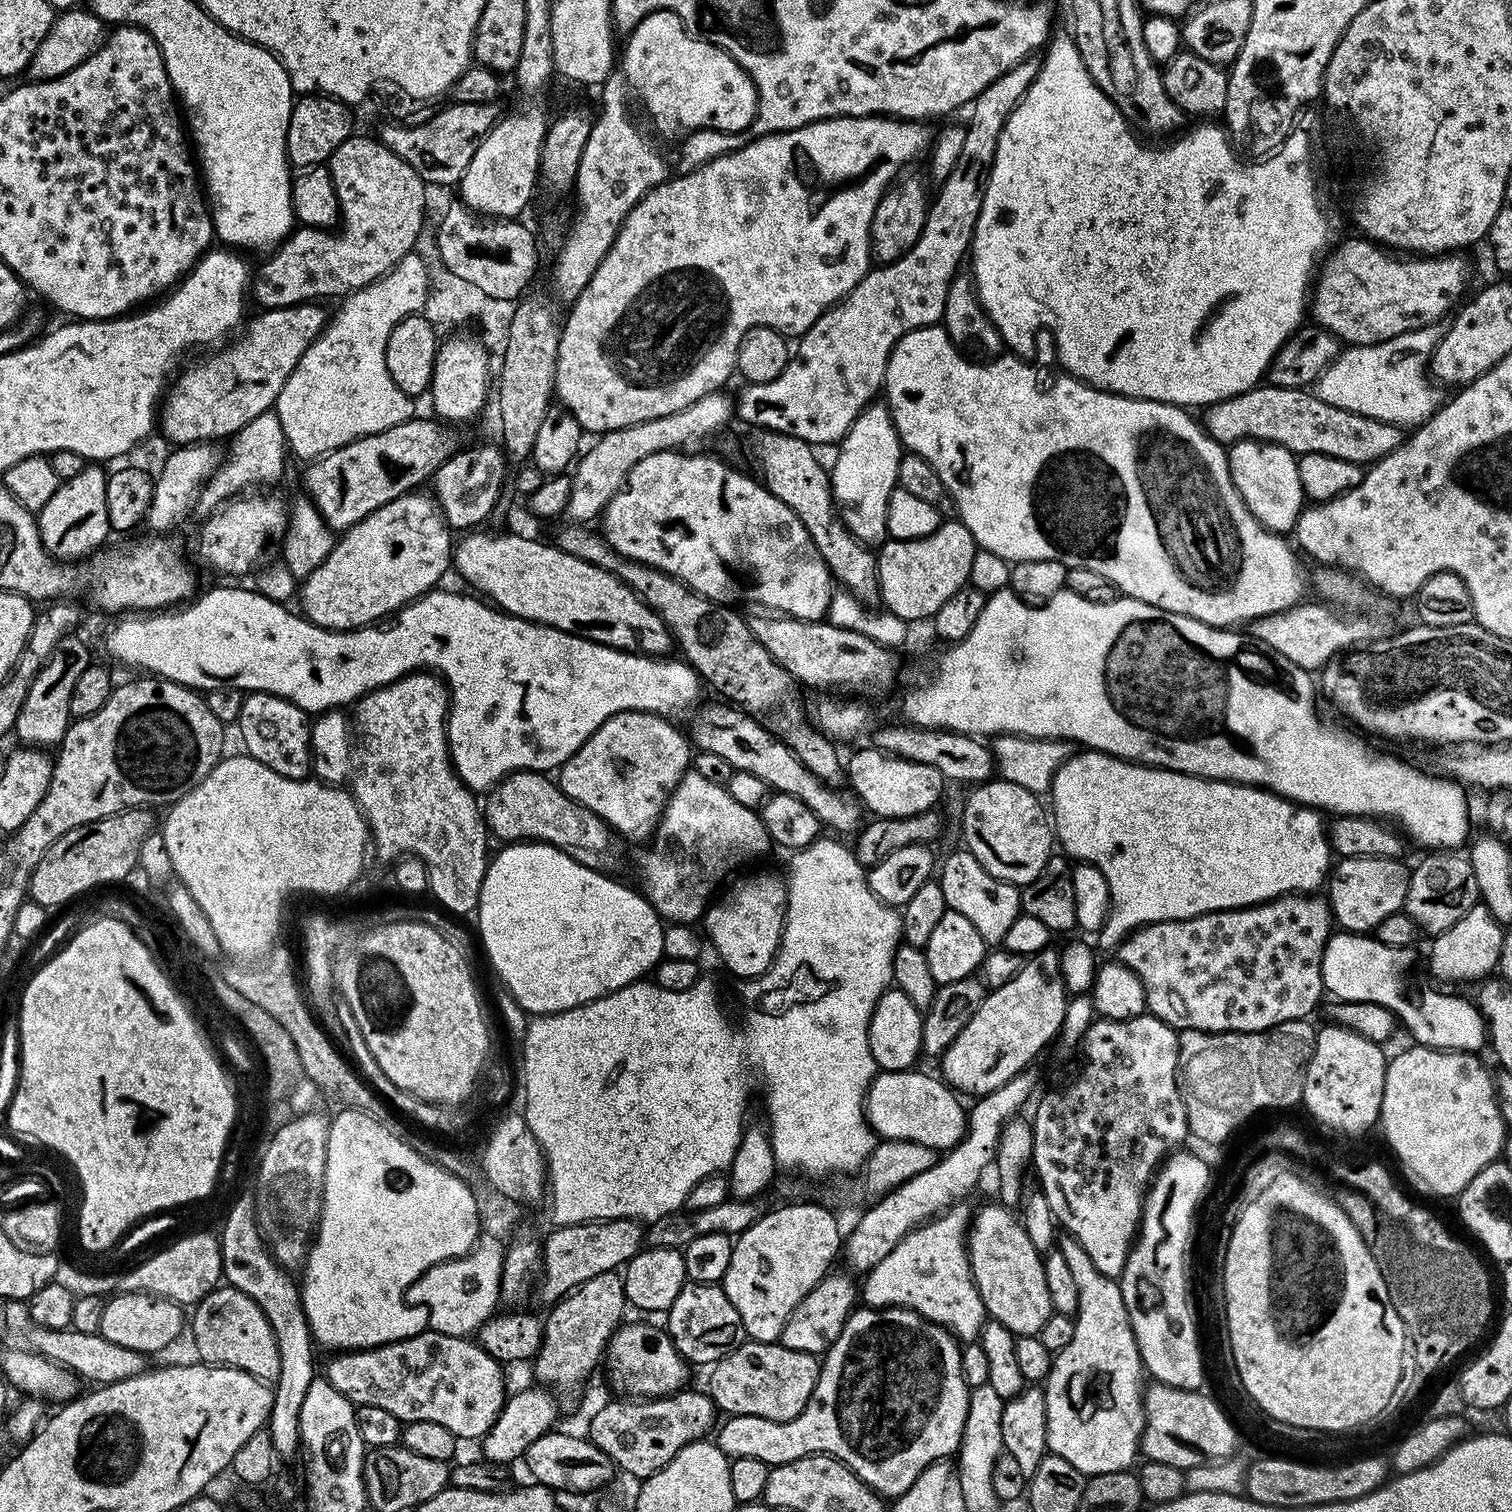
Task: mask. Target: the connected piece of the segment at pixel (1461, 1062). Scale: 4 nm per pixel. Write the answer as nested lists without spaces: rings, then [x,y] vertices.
[[[1409,1046],[1405,1052],[1400,1052],[1396,1057],[1387,1061],[1388,1069],[1386,1070],[1386,1078],[1384,1079],[1384,1093],[1382,1094],[1382,1106],[1380,1107],[1379,1127],[1384,1127],[1384,1136],[1388,1139],[1388,1144],[1392,1147],[1392,1152],[1408,1167],[1408,1172],[1425,1188],[1428,1192],[1433,1192],[1436,1196],[1452,1196],[1459,1197],[1464,1187],[1470,1182],[1470,1178],[1474,1178],[1474,1174],[1478,1174],[1478,1170],[1482,1170],[1487,1164],[1493,1163],[1503,1153],[1504,1142],[1506,1139],[1506,1129],[1504,1127],[1504,1119],[1500,1113],[1500,1107],[1496,1101],[1496,1085],[1494,1083],[1493,1073],[1484,1069],[1484,1064],[1479,1060],[1479,1055],[1473,1054],[1468,1050],[1441,1050],[1437,1048],[1425,1048],[1419,1046]]]

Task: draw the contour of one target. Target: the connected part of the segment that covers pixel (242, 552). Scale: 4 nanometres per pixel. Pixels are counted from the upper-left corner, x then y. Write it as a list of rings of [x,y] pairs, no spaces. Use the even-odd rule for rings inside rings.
[[[241,494],[221,504],[220,507],[217,508],[216,511],[213,512],[211,516],[207,517],[207,519],[203,521],[204,525],[202,525],[200,528],[200,556],[216,572],[225,572],[225,574],[228,576],[244,576],[247,574],[248,571],[251,570],[252,564],[248,560],[254,559],[256,556],[256,552],[266,551],[268,548],[268,543],[270,543],[271,540],[276,540],[276,542],[280,542],[283,541],[284,539],[284,532],[287,528],[287,509],[288,509],[287,505],[283,504],[283,502],[280,499],[274,496],[252,496],[252,495],[256,494]]]

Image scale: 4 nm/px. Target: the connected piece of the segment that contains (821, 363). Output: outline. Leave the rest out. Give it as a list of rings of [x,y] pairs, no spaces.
[[[1027,58],[1018,63],[1008,72],[998,77],[990,86],[986,86],[976,95],[971,105],[972,117],[966,120],[966,140],[962,154],[954,163],[950,176],[946,178],[934,196],[934,203],[928,209],[928,220],[924,224],[918,242],[902,258],[889,264],[873,267],[850,290],[848,295],[821,314],[810,326],[810,330],[799,337],[794,355],[789,359],[786,370],[774,382],[743,385],[739,398],[735,401],[734,412],[748,424],[756,424],[757,429],[770,432],[781,432],[793,436],[813,446],[832,444],[843,440],[844,435],[854,426],[861,412],[877,399],[884,387],[884,375],[888,365],[888,355],[906,332],[919,328],[930,328],[939,325],[944,318],[947,291],[951,282],[958,275],[956,267],[960,259],[965,259],[972,243],[972,235],[978,222],[978,214],[982,210],[984,190],[988,186],[988,173],[992,171],[992,163],[996,157],[998,138],[1004,129],[1004,123],[1024,96],[1025,90],[1032,84],[1039,72],[1039,61]]]

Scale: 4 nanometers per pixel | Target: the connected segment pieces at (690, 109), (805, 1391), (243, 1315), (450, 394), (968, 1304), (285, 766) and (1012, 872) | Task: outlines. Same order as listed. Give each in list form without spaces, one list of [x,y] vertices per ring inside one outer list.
[[[657,10],[646,15],[627,34],[624,44],[624,57],[618,60],[618,72],[624,75],[628,88],[644,103],[646,111],[652,115],[660,132],[684,130],[711,130],[721,134],[751,129],[756,116],[756,87],[743,64],[733,58],[731,51],[719,48],[710,41],[693,35],[684,28],[680,17],[670,10]]]
[[[745,1342],[711,1365],[706,1391],[717,1409],[728,1416],[753,1416],[781,1424],[798,1418],[810,1402],[820,1377],[820,1360],[813,1353],[790,1350],[785,1344]]]
[[[218,1286],[206,1298],[202,1298],[200,1303],[195,1305],[193,1316],[190,1316],[190,1332],[192,1328],[192,1340],[196,1343],[196,1352],[201,1361],[213,1366],[223,1366],[225,1368],[237,1368],[254,1378],[265,1382],[274,1382],[278,1378],[280,1370],[280,1359],[278,1358],[278,1342],[274,1340],[274,1330],[270,1322],[266,1322],[266,1314],[258,1310],[258,1302],[242,1290],[231,1286]]]
[[[452,336],[436,350],[436,365],[432,371],[432,408],[441,421],[468,420],[484,408],[490,377],[487,372],[488,351],[483,339],[472,336]]]
[[[957,1202],[943,1214],[912,1229],[863,1277],[862,1300],[870,1308],[912,1308],[934,1324],[942,1324],[961,1342],[979,1341],[986,1323],[984,1303],[972,1277],[966,1237],[970,1208]]]
[[[250,692],[243,697],[240,704],[240,740],[244,743],[243,751],[252,756],[262,766],[270,766],[274,774],[282,774],[282,778],[291,780],[307,780],[314,768],[312,754],[312,724],[309,713],[302,711],[294,702],[269,692]]]
[[[1001,778],[985,781],[971,792],[964,806],[967,849],[994,878],[1017,886],[1034,882],[1054,852],[1054,830],[1042,800],[1026,788]]]

